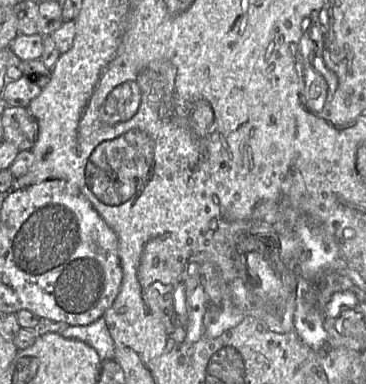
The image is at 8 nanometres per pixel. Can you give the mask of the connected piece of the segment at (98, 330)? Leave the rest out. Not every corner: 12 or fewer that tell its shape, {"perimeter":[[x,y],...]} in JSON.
{"perimeter":[[103,317],[69,325],[63,338],[88,344],[101,361],[114,360],[115,343]]}

